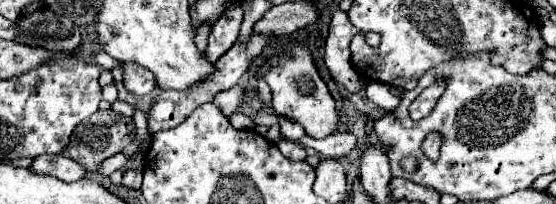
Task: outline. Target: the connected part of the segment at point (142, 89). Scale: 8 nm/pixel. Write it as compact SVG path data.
M126 63L124 65L124 85L132 95L148 95L154 91L156 81L148 69L142 69L140 65L134 65L134 63Z

